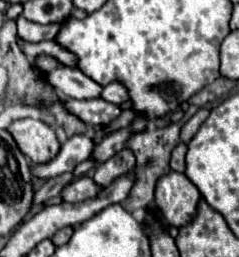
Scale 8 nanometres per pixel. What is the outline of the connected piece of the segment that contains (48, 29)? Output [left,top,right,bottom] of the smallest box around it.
[17,16,61,42]

